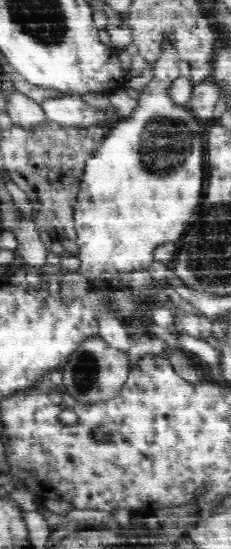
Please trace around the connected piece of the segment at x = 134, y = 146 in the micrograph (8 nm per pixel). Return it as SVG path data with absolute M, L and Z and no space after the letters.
M165 44L163 53L151 73L150 84L145 91L133 93L137 100L136 110L127 117L115 120L107 127L109 132L99 146L97 154L85 164L85 174L79 184L74 223L80 260L80 272L89 280L102 277L116 280L122 272L149 268L153 252L165 242L175 242L183 236L187 222L199 208L201 194L205 194L205 142L211 122L201 122L185 105L173 103L168 95L172 82L181 77L178 68L177 49Z

